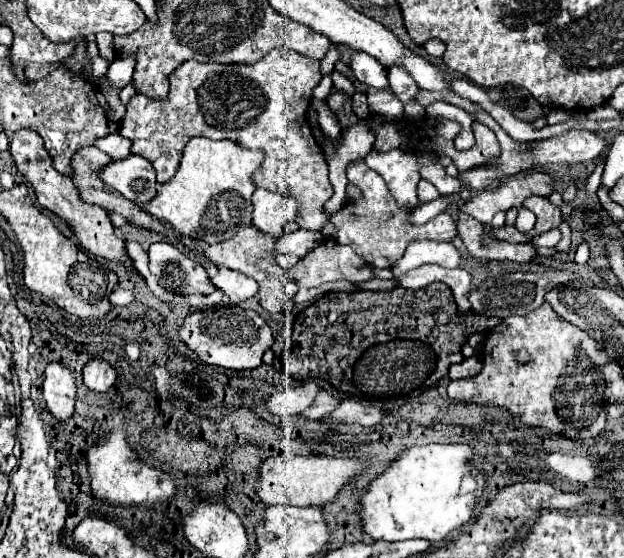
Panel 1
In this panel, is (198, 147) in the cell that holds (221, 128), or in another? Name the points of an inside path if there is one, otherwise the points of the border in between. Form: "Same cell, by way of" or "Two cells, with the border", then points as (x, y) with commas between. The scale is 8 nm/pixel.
Two cells, with the border (190, 139), (197, 136), (213, 140), (229, 139), (237, 143), (237, 145), (241, 145), (244, 149), (263, 151), (264, 160), (254, 172)

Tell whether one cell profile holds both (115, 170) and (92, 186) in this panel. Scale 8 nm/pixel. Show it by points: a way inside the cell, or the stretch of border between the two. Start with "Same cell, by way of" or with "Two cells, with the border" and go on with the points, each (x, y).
Two cells, with the border (111, 160), (103, 169), (98, 171), (97, 176), (108, 187), (123, 195), (124, 199), (129, 199), (133, 204), (136, 204)

